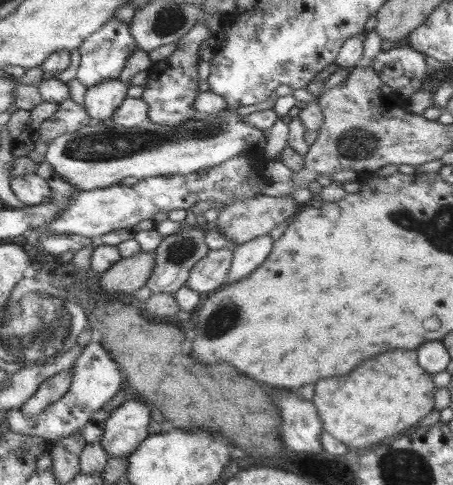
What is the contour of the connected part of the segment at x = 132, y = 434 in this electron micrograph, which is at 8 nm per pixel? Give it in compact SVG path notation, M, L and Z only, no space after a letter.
M126 401L109 413L99 442L108 458L127 460L149 435L148 425L154 411L148 411L146 405Z

